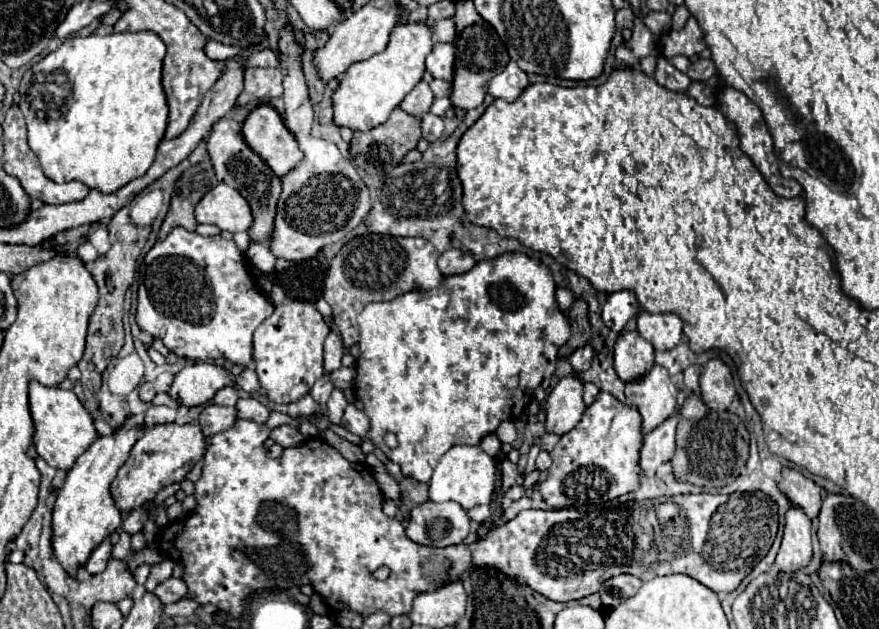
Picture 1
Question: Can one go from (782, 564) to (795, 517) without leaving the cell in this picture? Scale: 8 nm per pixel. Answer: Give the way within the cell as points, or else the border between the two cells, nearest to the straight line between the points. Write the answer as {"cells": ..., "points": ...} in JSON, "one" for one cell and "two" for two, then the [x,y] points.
{"cells":"one","points":[[795,546]]}

